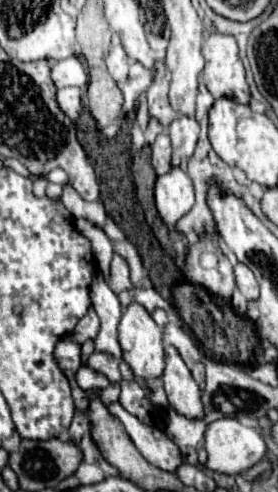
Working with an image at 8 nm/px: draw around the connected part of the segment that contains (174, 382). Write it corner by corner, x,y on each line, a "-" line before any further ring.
165,345
165,371
163,371
165,393
169,405
185,415
185,417
201,417
203,405
199,397
199,387
191,377
191,371
185,367
183,359
179,357
177,349

